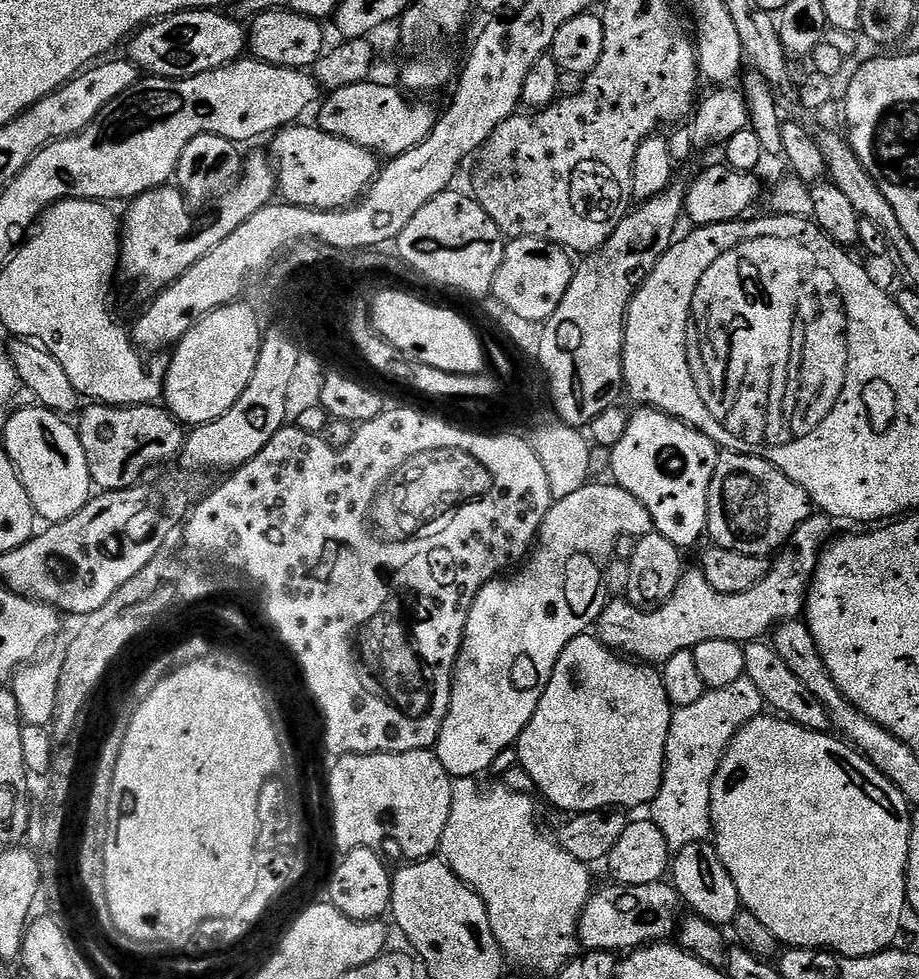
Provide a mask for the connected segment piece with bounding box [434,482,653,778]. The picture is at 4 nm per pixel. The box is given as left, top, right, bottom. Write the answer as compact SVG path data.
M589 482L585 484L584 487L573 488L567 494L561 496L564 497L562 497L561 500L559 497L559 499L553 503L552 509L546 514L546 518L540 527L540 535L536 537L534 547L531 549L527 559L511 574L501 575L495 580L489 580L486 586L482 586L482 590L476 595L468 611L462 646L456 659L456 669L452 672L452 697L450 698L450 706L448 707L446 718L442 722L442 730L440 731L440 736L436 739L434 749L437 758L442 762L442 766L448 771L448 775L453 778L479 777L481 775L479 772L486 771L507 748L509 751L509 749L515 745L522 734L522 730L530 722L534 710L538 710L538 702L542 698L542 694L554 674L554 666L558 662L562 650L566 650L566 646L575 636L585 635L585 633L595 625L596 621L599 620L600 612L604 609L605 601L603 599L596 599L599 598L600 591L602 593L605 591L604 574L608 570L608 565L611 564L614 559L614 553L612 553L612 551L615 550L616 543L619 542L620 536L626 535L627 532L633 532L633 537L639 538L653 531L652 519L650 518L650 510L648 507L642 502L638 502L638 498L634 498L634 494L630 494L615 482L610 485Z

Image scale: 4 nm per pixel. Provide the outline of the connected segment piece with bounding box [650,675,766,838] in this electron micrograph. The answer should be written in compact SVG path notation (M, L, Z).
M744 675L728 686L705 690L698 702L690 702L690 706L675 709L670 722L670 734L666 738L666 754L664 755L664 777L658 794L650 805L650 818L669 838L688 836L684 838L708 838L712 836L712 811L710 810L710 790L714 782L714 774L724 757L724 751L730 746L738 730L755 716L765 711L766 705L762 694L758 694L758 686L750 682Z

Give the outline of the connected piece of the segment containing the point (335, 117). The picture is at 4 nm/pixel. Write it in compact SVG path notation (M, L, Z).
M363 82L347 85L333 91L324 105L321 103L318 127L340 140L348 140L360 148L375 152L377 157L401 156L406 150L421 144L434 130L438 119L437 109L428 104L415 104L399 87L387 88L384 84Z

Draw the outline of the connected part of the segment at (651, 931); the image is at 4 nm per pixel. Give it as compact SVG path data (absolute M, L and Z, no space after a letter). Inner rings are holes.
M659 880L646 886L609 883L609 888L593 891L580 915L578 940L585 949L627 953L629 950L664 942L677 931L682 901L671 883Z

